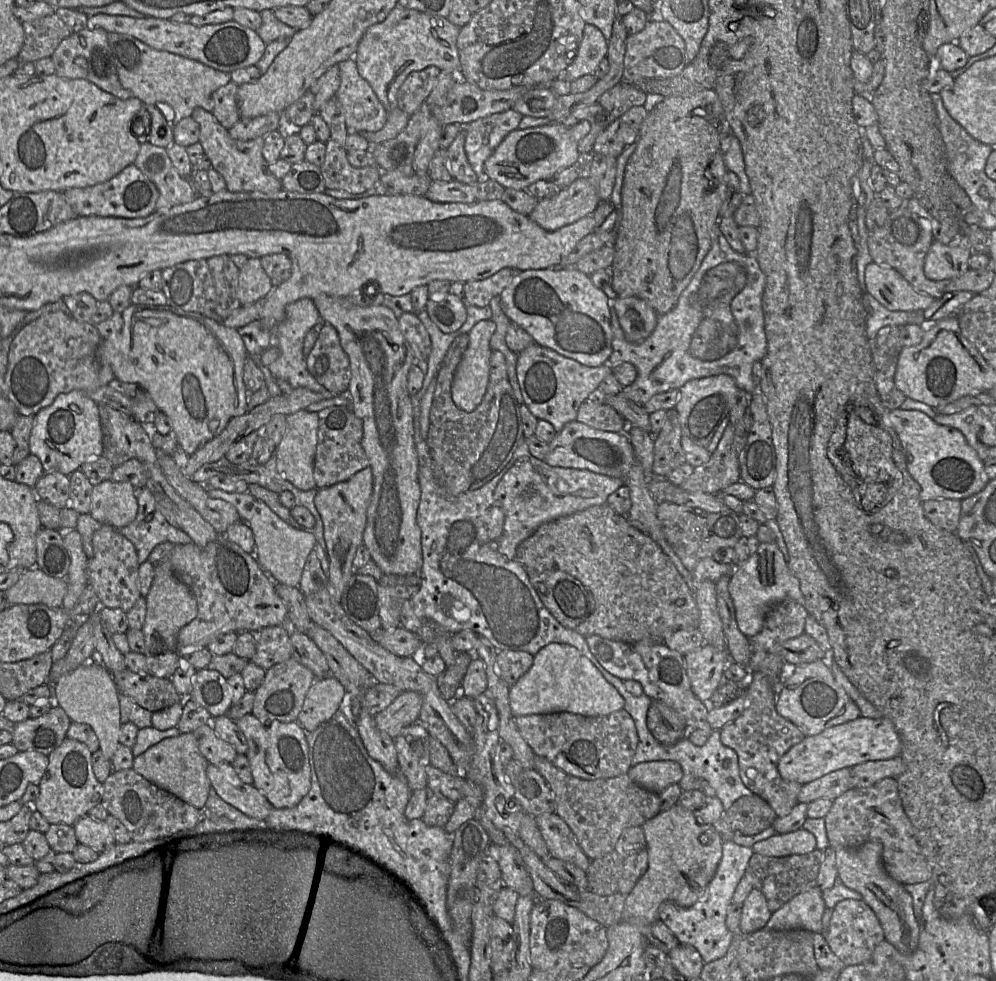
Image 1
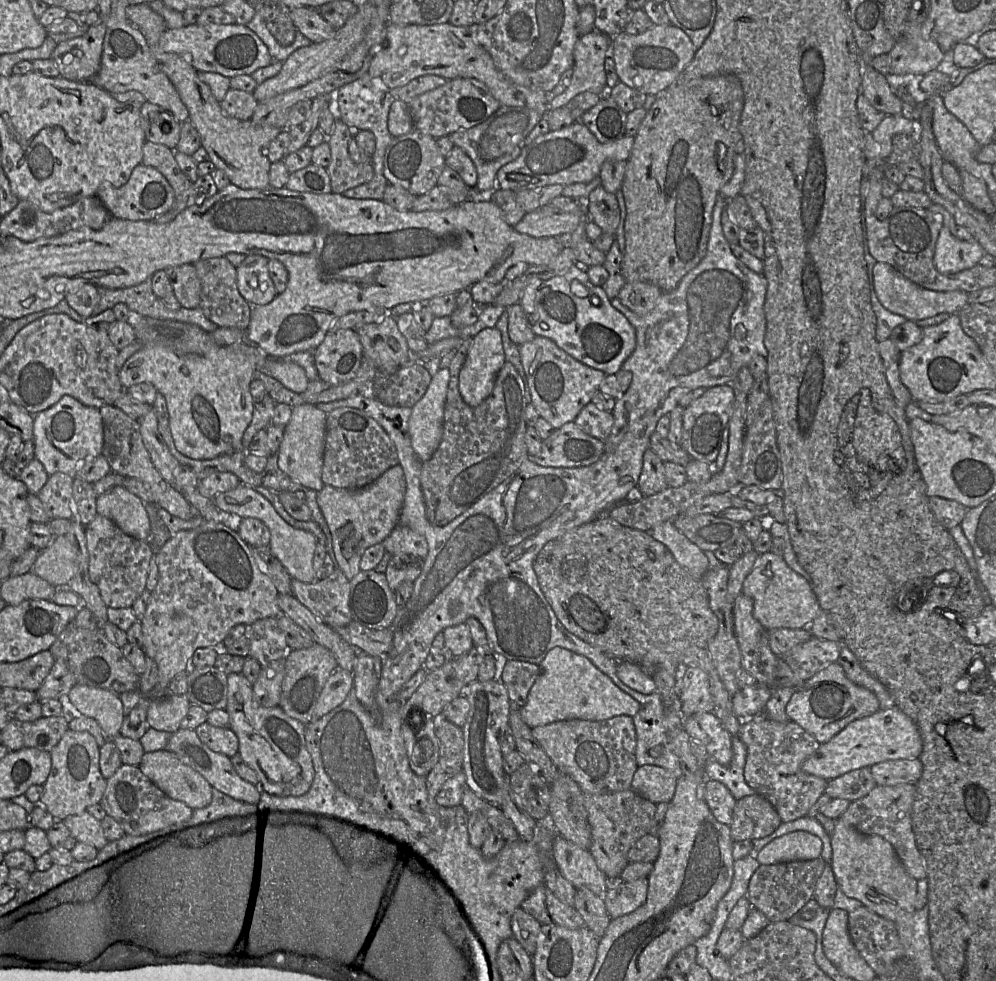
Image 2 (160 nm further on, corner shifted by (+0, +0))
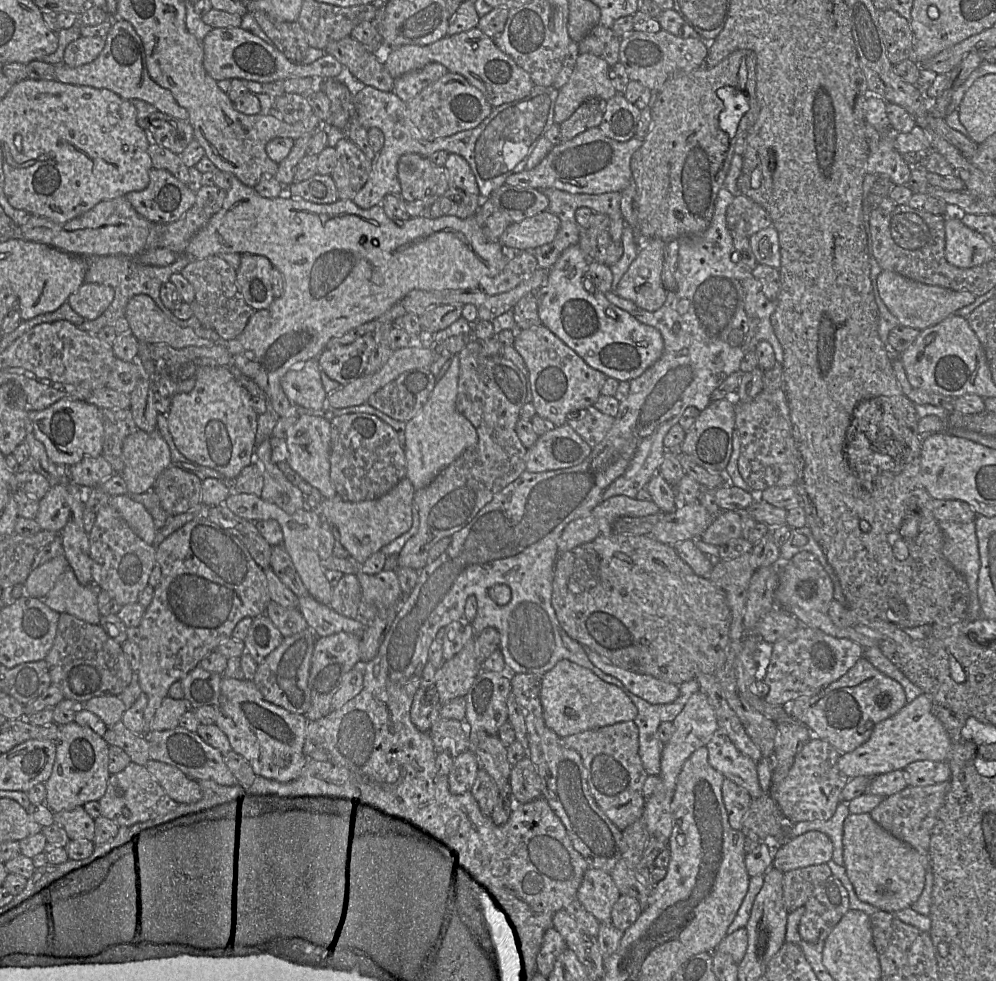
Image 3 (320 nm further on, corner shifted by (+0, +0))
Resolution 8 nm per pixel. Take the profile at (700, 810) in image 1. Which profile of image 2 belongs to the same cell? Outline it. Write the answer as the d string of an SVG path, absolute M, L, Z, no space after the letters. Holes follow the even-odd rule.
M706 780L704 783L704 800L717 821L730 826L737 802L730 790L719 781Z

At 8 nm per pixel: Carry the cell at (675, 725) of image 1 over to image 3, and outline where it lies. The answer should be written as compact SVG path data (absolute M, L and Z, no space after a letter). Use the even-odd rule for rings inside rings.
M602 534L591 542L560 553L553 570L551 603L560 626L570 638L585 648L595 651L615 666L638 674L649 675L666 683L679 686L682 683L695 680L699 674L715 675L727 659L731 610L724 593L709 578L696 575L691 567L681 559L673 546L659 542L650 535Z

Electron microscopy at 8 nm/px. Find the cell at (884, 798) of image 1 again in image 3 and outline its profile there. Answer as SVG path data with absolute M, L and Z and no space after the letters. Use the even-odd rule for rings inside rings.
M949 782L925 787L908 786L890 797L884 798L869 814L876 823L895 838L909 844L922 856L929 856L932 830L949 789Z

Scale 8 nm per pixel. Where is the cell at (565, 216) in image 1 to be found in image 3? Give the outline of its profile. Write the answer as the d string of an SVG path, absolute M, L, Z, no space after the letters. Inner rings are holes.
M545 210L522 221L511 223L499 242L511 250L534 251L552 242L560 228L559 218Z

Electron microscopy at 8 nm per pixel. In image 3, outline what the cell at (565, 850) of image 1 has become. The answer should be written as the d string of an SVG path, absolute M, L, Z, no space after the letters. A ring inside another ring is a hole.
M589 867L577 891L583 907L600 923L612 923L611 911L621 893L609 872Z

